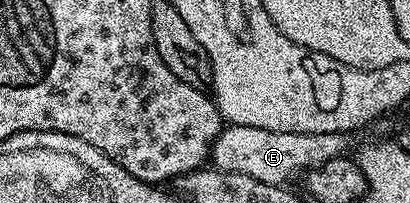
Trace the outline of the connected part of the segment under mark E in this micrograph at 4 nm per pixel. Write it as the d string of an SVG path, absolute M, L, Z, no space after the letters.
M226 126L217 134L213 143L211 163L218 171L243 173L247 177L255 177L255 181L263 181L267 185L292 184L292 179L313 167L323 165L332 159L342 158L346 154L345 139L340 130L331 133L283 133L262 127Z

